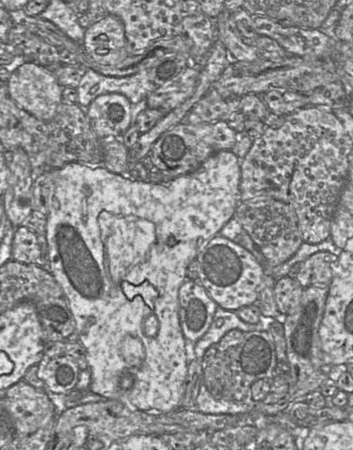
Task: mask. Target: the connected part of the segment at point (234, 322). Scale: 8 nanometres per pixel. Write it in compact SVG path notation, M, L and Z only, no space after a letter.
M217 306L214 321L205 335L194 344L196 359L202 361L205 352L212 345L218 344L230 330L238 329L244 333L254 330L269 330L270 321L262 318L260 323L249 324L242 321L236 312Z

